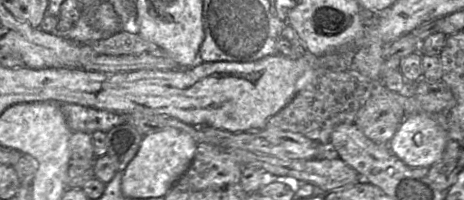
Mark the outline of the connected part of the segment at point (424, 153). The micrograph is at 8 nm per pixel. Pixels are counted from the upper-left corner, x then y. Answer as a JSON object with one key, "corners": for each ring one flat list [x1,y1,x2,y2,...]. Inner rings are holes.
{"corners":[[429,114,404,118,389,142,390,151,412,169,430,169,441,160,447,131]]}

